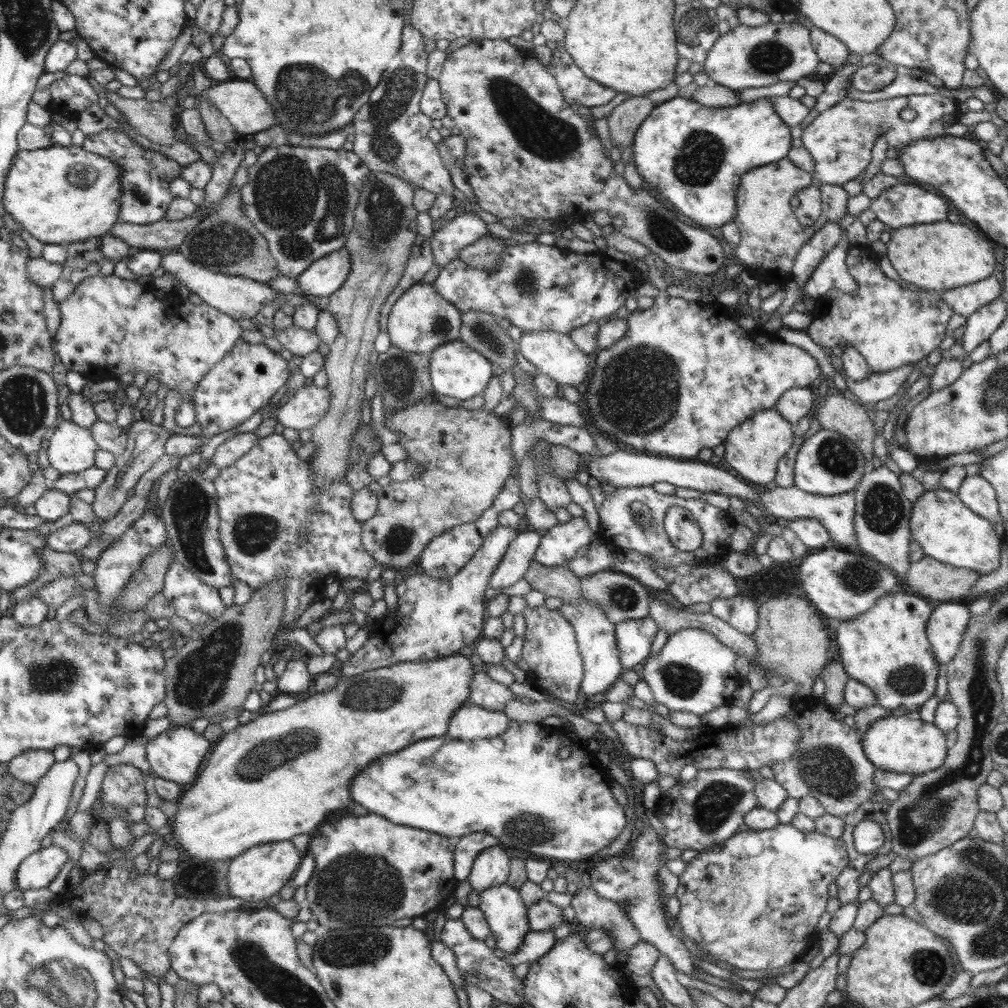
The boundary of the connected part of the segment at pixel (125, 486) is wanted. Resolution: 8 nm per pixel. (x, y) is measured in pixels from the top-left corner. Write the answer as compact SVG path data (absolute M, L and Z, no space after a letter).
M144 419L132 424L128 432L125 451L116 457L114 466L107 471L105 480L94 489L95 501L91 504L91 507L97 518L104 521L108 520L122 508L122 505L129 500L128 492L135 488L140 477L146 474L149 468L152 468L156 461L165 455L165 444L171 435L168 429Z

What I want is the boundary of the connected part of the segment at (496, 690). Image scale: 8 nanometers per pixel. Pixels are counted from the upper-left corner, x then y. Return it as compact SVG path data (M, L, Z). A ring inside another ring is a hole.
M478 671L471 680L469 701L486 710L504 713L508 701L515 698L508 685L494 681L482 671Z

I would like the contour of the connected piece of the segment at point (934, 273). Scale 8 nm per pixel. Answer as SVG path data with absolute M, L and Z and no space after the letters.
M947 220L892 229L887 257L902 280L922 289L947 291L993 275L996 258L992 242L975 227Z

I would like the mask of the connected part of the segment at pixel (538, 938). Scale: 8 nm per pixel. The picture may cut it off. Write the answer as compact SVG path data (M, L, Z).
M552 929L535 931L530 930L525 934L520 950L516 954L507 954L508 964L516 967L522 963L532 963L542 958L556 942Z

